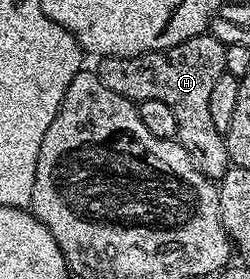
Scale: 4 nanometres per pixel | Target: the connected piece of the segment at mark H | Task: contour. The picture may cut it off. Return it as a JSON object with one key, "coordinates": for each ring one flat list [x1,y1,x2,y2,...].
{"coordinates":[[197,33,191,39,181,41,164,51,150,51,144,55,134,55,128,59,118,59,109,55,98,60,97,74,100,81,113,93,132,101,162,101,173,109,177,117,179,143,189,153,189,157,201,169,207,179,218,181,227,172,227,141,224,132,213,125,209,113,209,96,217,77,227,70,228,44,210,33]]}

